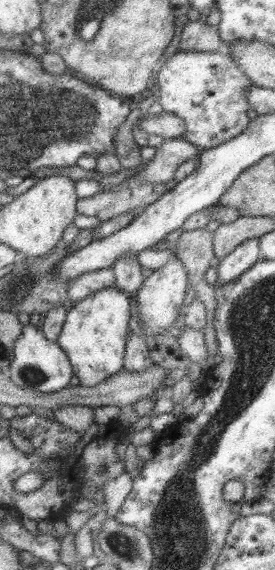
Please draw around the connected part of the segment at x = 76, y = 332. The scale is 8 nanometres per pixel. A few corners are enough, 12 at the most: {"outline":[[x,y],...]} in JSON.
{"outline":[[130,296],[67,305],[56,343],[82,387],[123,368]]}

